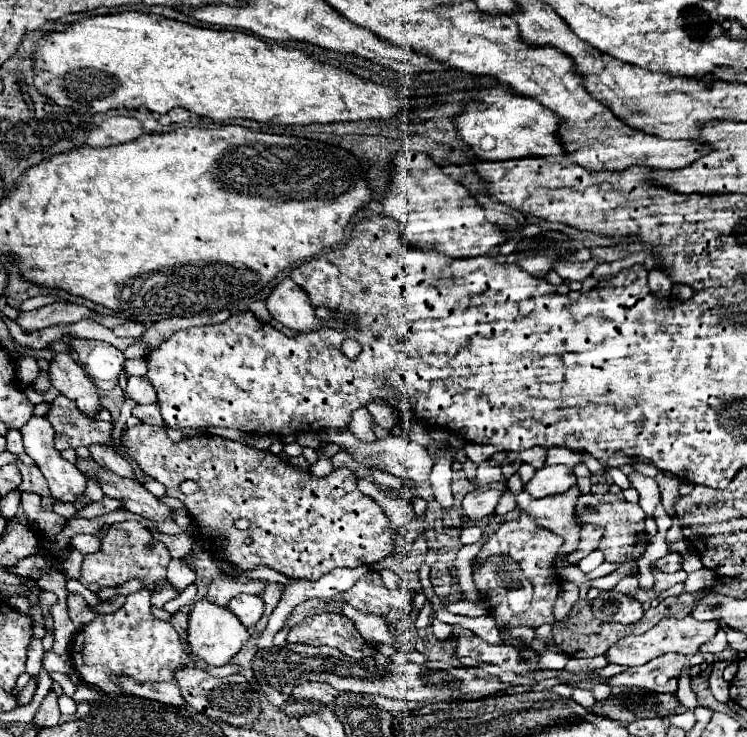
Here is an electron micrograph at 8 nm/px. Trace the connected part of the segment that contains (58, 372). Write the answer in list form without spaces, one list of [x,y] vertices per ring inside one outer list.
[[[63,338],[49,346],[55,352],[55,360],[49,366],[49,378],[53,386],[71,402],[75,402],[75,406],[87,418],[95,418],[101,410],[97,386],[91,382],[89,376],[85,376],[83,368],[71,358],[69,340],[71,338]]]

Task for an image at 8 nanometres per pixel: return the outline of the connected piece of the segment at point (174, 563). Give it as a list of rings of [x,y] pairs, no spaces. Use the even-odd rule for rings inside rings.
[[[171,560],[171,564],[167,566],[167,576],[165,578],[180,594],[187,586],[197,580],[197,574],[185,564],[185,560]]]

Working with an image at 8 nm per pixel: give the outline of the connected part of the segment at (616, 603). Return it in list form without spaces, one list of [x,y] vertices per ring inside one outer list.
[[[601,592],[593,600],[593,614],[603,622],[619,622],[619,624],[635,624],[643,618],[643,606],[621,592]]]

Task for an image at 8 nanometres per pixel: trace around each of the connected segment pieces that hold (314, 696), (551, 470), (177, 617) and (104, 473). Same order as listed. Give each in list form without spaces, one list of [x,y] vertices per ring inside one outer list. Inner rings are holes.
[[[305,682],[305,684],[299,684],[293,688],[291,696],[295,700],[317,700],[317,702],[323,702],[323,704],[331,704],[337,696],[339,696],[337,690],[333,690],[329,684],[319,684],[319,682]]]
[[[543,466],[535,472],[535,476],[527,482],[525,490],[533,498],[545,498],[551,494],[561,494],[575,486],[577,476],[567,466]]]
[[[175,612],[173,618],[171,618],[171,624],[173,624],[173,628],[179,632],[179,636],[185,638],[185,632],[187,632],[187,614]]]
[[[77,456],[77,464],[75,466],[87,478],[95,478],[99,482],[99,486],[101,486],[105,496],[121,500],[123,508],[127,508],[129,512],[135,512],[135,514],[139,514],[143,518],[149,518],[153,522],[173,520],[171,518],[171,508],[161,504],[153,494],[149,494],[141,486],[141,482],[129,480],[129,478],[121,478],[121,476],[113,474],[111,470],[105,470],[105,468],[97,466],[97,462],[93,462],[89,458],[79,458]]]

